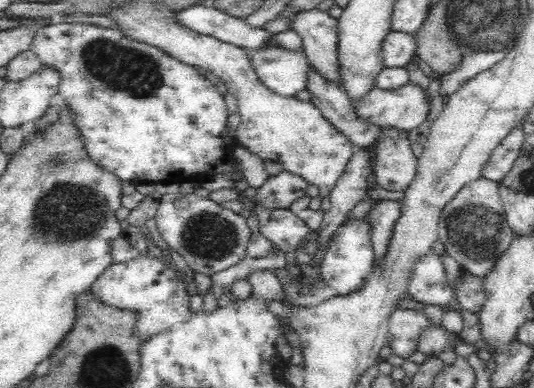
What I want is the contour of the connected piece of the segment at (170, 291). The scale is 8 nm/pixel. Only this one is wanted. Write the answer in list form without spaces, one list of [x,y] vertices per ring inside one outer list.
[[[141,254],[141,257],[125,263],[113,262],[100,273],[90,288],[89,293],[102,305],[139,313],[140,320],[135,327],[139,343],[191,317],[191,297],[184,283],[172,269],[148,254]]]

